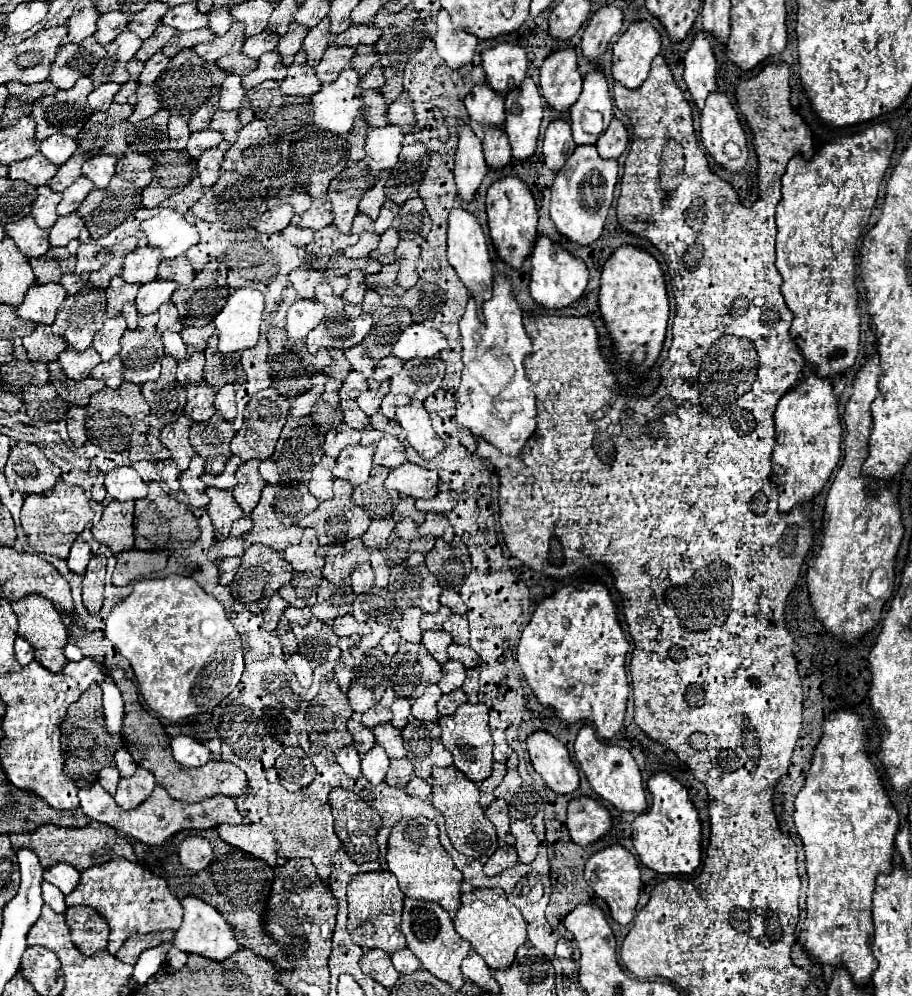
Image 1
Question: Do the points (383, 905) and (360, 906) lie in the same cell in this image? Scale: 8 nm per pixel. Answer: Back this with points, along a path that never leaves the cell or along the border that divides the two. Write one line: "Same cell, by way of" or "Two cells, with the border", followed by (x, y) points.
Same cell, by way of (370, 896)

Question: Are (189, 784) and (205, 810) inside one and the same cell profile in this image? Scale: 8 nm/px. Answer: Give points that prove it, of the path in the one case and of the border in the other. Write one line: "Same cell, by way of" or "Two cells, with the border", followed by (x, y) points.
Two cells, with the border (155, 785), (164, 787), (174, 799), (185, 801), (186, 803), (199, 803), (216, 795), (233, 797), (235, 800)

